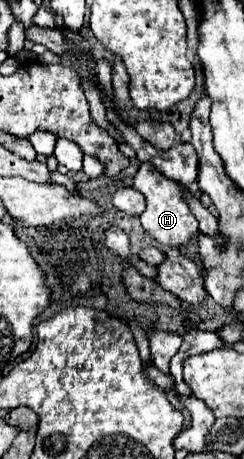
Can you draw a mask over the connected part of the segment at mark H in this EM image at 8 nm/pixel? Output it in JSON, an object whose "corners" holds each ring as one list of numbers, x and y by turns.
{"corners":[[143,162,137,170,137,174,133,176,133,188,139,190,147,200,147,210,139,216,141,224,143,224,145,232,149,236,153,236,157,242,161,242,165,246,183,246,193,236,197,236,199,224,183,198,183,188,177,182,165,178,161,172,151,170,151,168,153,168,153,164]]}

